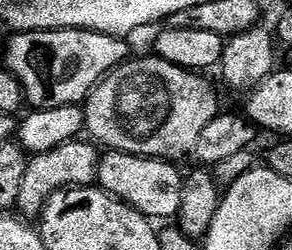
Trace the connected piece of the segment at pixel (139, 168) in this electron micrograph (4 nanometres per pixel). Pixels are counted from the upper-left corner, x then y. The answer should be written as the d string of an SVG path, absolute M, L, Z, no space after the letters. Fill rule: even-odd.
M107 150L98 161L98 177L97 186L101 187L110 195L114 195L118 199L123 199L130 207L145 215L151 221L159 221L158 219L166 219L162 221L170 221L177 216L180 209L180 197L182 196L182 185L184 182L183 172L178 172L173 162L168 159L145 159L139 155L129 155L123 151Z

